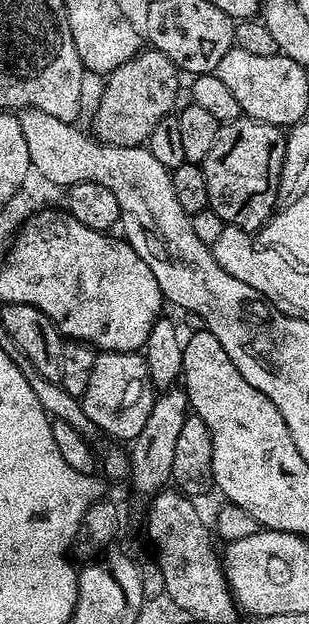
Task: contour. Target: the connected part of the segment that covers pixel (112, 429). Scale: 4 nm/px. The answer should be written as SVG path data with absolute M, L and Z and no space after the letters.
M98 352L95 367L91 367L91 375L87 378L87 389L79 400L87 419L91 419L102 434L132 443L147 424L147 415L151 415L155 400L155 386L147 371L144 352Z

